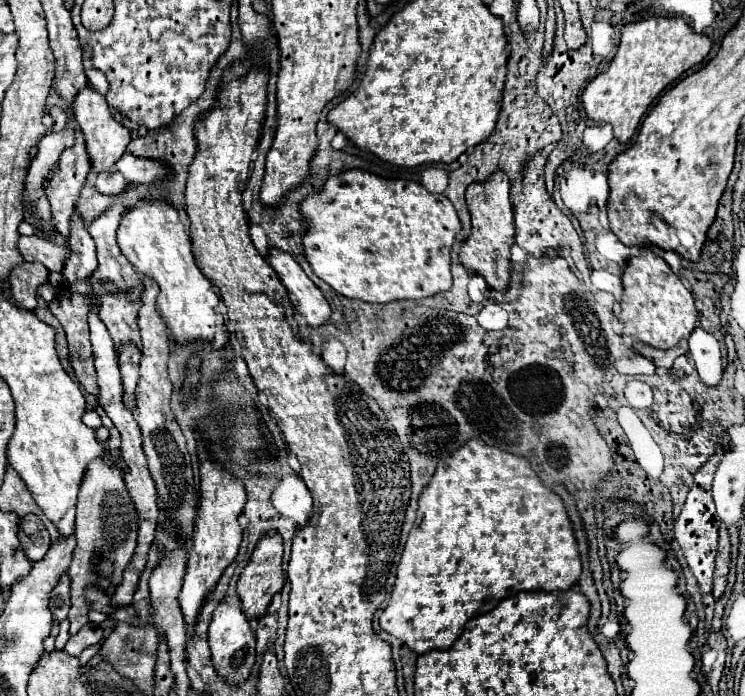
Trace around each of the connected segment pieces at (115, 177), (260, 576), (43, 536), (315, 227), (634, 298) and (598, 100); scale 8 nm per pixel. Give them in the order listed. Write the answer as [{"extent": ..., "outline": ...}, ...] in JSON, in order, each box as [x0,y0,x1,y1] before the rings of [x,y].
[{"extent":[96,168,126,196],"outline":[[[110,168],[104,174],[98,174],[96,188],[104,196],[122,196],[126,190],[126,182],[124,178],[120,178],[120,174],[116,174],[116,168]]]},{"extent":[238,536,284,620],"outline":[[[266,536],[262,542],[258,542],[256,550],[252,552],[252,558],[248,566],[242,570],[238,578],[238,596],[240,596],[240,606],[242,612],[246,614],[248,620],[258,620],[266,614],[270,600],[276,592],[280,592],[284,586],[284,572],[282,572],[282,536]]]},{"extent":[18,516,50,562],"outline":[[[26,516],[24,520],[18,522],[18,538],[22,542],[24,554],[32,562],[44,558],[44,554],[50,548],[48,530],[44,528],[44,522],[38,516]]]},{"extent":[304,170,460,302],"outline":[[[348,170],[326,180],[322,192],[304,200],[308,234],[304,236],[306,258],[318,278],[336,292],[364,302],[420,300],[452,286],[450,248],[460,232],[460,220],[444,194],[428,192],[414,180],[386,180],[364,170]]]},{"extent":[620,248,698,368],"outline":[[[642,248],[638,256],[628,258],[622,272],[624,294],[620,300],[620,320],[624,322],[622,334],[632,338],[634,350],[648,356],[658,366],[670,368],[672,354],[664,354],[674,348],[680,340],[686,340],[696,328],[698,310],[694,308],[694,298],[690,290],[682,284],[680,276],[670,270],[670,266],[648,248]]]},{"extent":[582,16,712,142],"outline":[[[654,16],[626,24],[622,28],[620,46],[610,62],[610,68],[590,80],[582,92],[586,116],[594,122],[610,124],[614,130],[614,140],[628,142],[654,98],[688,68],[700,64],[708,56],[710,46],[712,42],[708,36],[696,34],[682,18]]]}]

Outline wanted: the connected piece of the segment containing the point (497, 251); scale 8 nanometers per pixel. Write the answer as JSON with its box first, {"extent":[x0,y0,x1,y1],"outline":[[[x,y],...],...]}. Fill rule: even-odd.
{"extent":[460,174,514,294],"outline":[[[494,174],[488,182],[468,186],[466,204],[472,216],[472,232],[460,248],[460,264],[480,274],[492,290],[504,294],[510,282],[510,246],[514,244],[514,214],[508,178],[504,178],[504,174]]]}

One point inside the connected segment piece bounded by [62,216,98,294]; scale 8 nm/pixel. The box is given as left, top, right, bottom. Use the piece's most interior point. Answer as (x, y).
(82, 261)

